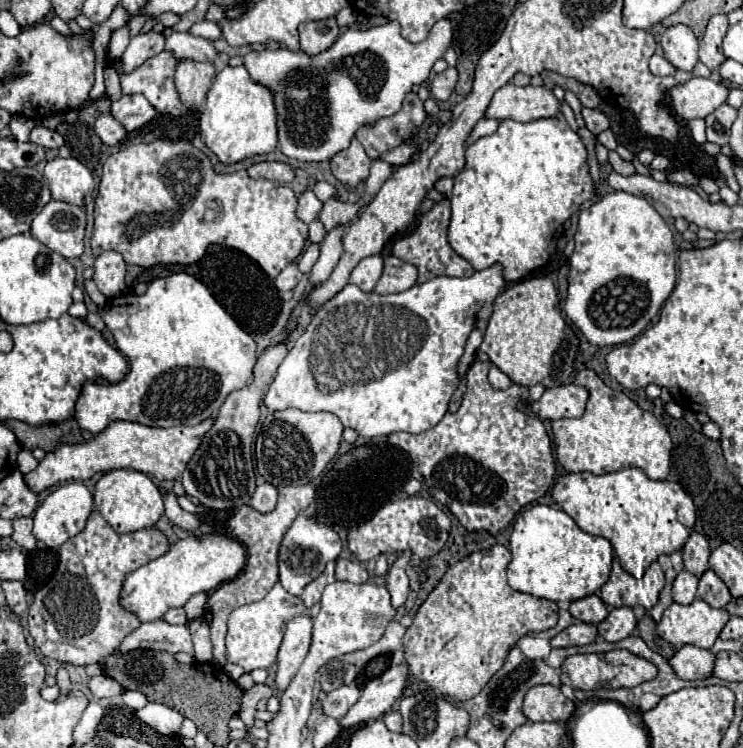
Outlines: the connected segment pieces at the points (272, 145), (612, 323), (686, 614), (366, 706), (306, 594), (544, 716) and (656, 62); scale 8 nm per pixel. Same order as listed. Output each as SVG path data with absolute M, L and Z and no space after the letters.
M227 66L221 70L207 92L205 114L199 120L203 144L219 158L221 164L237 164L247 158L273 152L277 148L277 124L271 92L251 82L245 66Z
M611 192L601 202L579 212L575 232L575 250L569 257L569 278L565 314L585 334L591 344L617 346L639 336L657 316L673 292L676 270L674 235L663 216L641 196L629 192Z
M701 598L689 606L673 602L657 624L657 634L675 648L679 648L679 644L711 648L727 620L727 610L711 608Z
M405 662L391 666L379 678L373 678L365 686L357 704L349 710L349 714L345 714L345 718L341 718L343 728L351 728L385 716L391 710L393 702L403 694L407 680L409 680L409 666Z
M329 562L327 568L325 568L325 572L323 572L319 578L315 578L313 582L309 582L309 584L305 586L305 590L299 594L299 598L301 598L301 602L303 602L307 608L311 608L313 604L317 604L317 602L321 600L323 588L325 588L329 582L335 580L333 574L335 574L335 564Z
M543 684L543 686L535 686L527 692L525 702L523 702L523 712L531 722L567 722L575 712L575 702L565 698L559 688Z
M655 54L655 56L651 58L649 68L651 68L651 72L653 72L655 76L675 76L675 66L673 66L669 60L665 60L663 56L659 56L659 54Z

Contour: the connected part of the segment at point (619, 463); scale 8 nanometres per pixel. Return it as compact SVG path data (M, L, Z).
M581 370L575 378L575 384L585 386L589 390L589 402L587 402L587 410L581 418L573 418L573 420L561 418L561 420L551 422L555 444L557 444L557 462L571 474L589 472L593 476L601 476L601 474L621 472L631 466L631 468L643 470L647 474L647 478L651 478L651 480L665 480L671 470L671 446L673 446L667 428L651 412L641 410L629 396L607 388L597 378L597 374L591 370Z

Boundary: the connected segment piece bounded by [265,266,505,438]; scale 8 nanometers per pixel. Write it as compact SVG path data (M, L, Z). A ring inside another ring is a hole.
M501 266L499 272L495 268L487 268L469 278L437 276L429 282L415 284L405 292L387 296L379 296L375 292L365 294L357 286L347 284L333 300L317 310L313 322L295 340L265 394L265 406L273 412L285 408L331 412L345 428L357 430L363 438L387 436L391 432L419 434L431 430L447 414L451 396L459 386L457 366L465 352L465 342L473 330L477 312L485 302L495 300L503 286L505 280L501 278ZM313 370L321 370L321 374L315 376Z

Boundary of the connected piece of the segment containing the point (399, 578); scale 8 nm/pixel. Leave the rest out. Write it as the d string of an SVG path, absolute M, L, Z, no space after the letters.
M405 550L399 554L395 564L389 568L389 592L393 598L393 606L401 606L407 600L407 594L409 594L409 578L407 578L409 560L411 560L411 550Z

